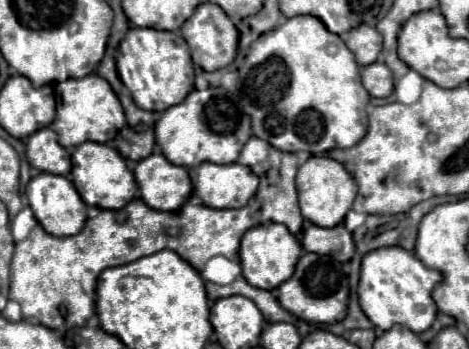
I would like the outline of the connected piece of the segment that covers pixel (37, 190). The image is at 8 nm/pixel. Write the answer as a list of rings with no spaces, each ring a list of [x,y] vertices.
[[[43,172],[27,184],[25,194],[27,194],[27,200],[29,200],[29,208],[33,210],[35,218],[39,220],[39,224],[49,234],[53,234],[53,236],[73,236],[83,228],[83,224],[87,220],[87,204],[83,204],[81,196],[75,192],[75,186],[65,176],[55,176],[55,174]]]

